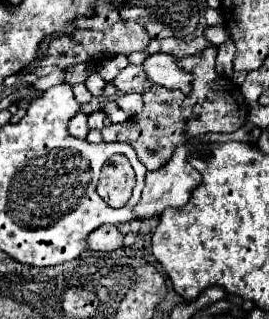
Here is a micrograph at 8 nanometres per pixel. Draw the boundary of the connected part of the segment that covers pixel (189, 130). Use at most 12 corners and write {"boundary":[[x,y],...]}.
{"boundary":[[217,47],[179,59],[193,91],[153,85],[139,115],[101,131],[155,171],[203,133],[247,121]]}

